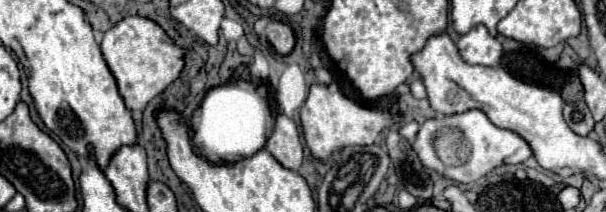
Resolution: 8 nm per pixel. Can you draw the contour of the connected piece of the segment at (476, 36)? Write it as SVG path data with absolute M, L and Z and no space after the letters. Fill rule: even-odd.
M483 24L475 26L471 32L463 34L457 42L461 58L467 64L481 66L497 66L503 56L503 46L497 38L493 38Z

